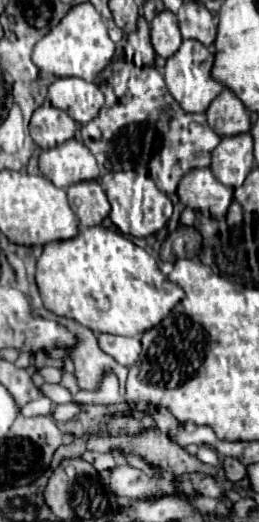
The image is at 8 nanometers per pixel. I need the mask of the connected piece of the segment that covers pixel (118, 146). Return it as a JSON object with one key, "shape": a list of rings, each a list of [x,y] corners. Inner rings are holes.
{"shape":[[[112,61],[96,79],[100,91],[106,97],[104,107],[100,109],[98,117],[82,125],[82,141],[94,153],[100,167],[108,171],[146,171],[158,183],[158,189],[166,195],[174,195],[176,187],[186,175],[186,171],[196,167],[210,167],[210,155],[220,143],[220,137],[208,127],[204,113],[186,113],[170,95],[164,77],[158,73],[156,67],[138,69],[130,61]]]}

